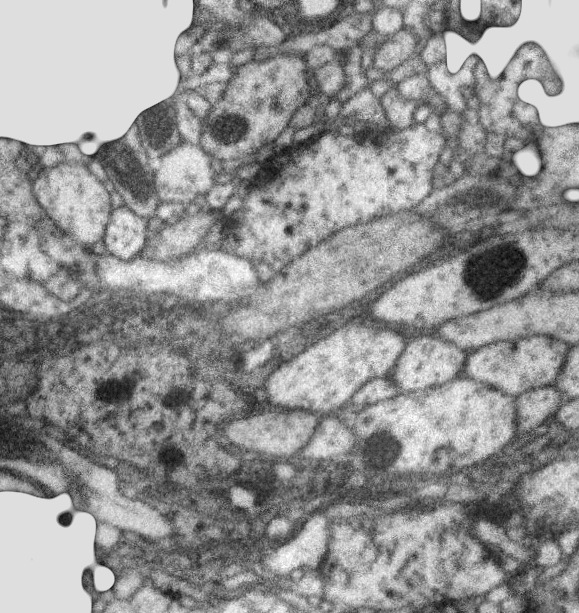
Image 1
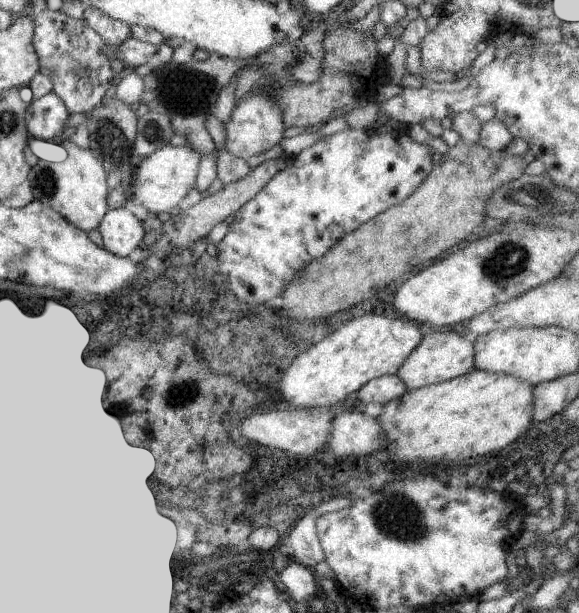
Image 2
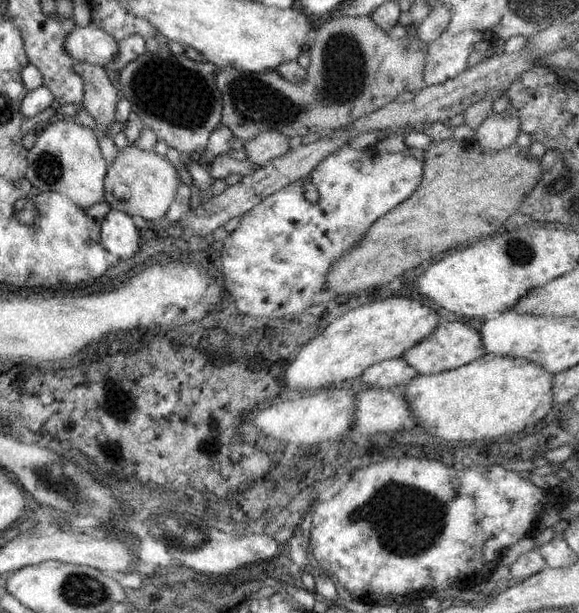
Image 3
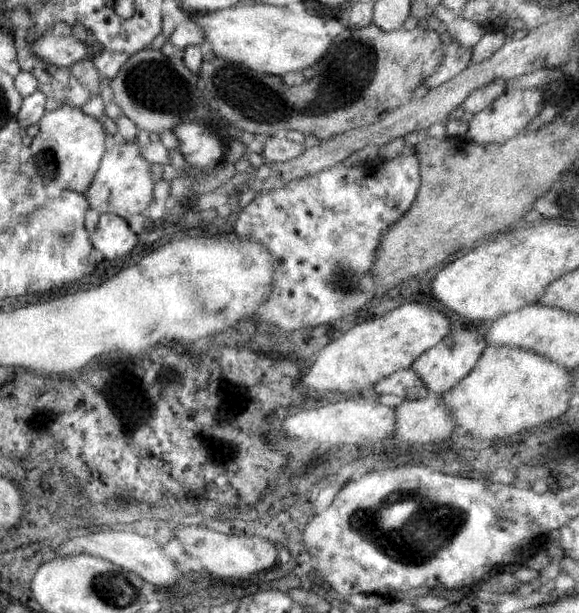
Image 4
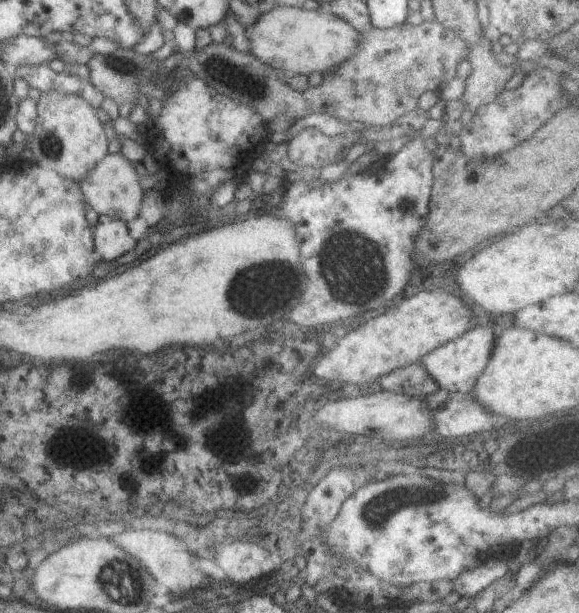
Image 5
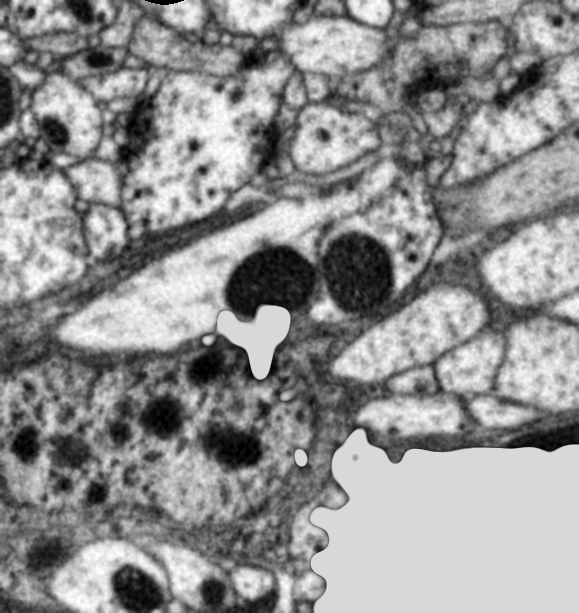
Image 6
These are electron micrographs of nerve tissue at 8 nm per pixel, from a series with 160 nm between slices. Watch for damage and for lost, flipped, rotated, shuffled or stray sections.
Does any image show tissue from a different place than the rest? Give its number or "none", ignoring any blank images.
none

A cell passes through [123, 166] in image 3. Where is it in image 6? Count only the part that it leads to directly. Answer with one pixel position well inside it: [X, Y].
[95, 180]

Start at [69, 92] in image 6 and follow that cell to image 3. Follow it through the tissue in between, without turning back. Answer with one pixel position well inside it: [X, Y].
[66, 160]

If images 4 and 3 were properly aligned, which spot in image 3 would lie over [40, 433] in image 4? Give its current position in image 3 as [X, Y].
[31, 424]

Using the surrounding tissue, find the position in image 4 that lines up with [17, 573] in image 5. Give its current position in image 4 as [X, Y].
[25, 575]

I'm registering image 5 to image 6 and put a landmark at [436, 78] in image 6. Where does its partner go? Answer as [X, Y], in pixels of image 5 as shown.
[444, 75]

